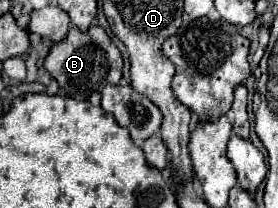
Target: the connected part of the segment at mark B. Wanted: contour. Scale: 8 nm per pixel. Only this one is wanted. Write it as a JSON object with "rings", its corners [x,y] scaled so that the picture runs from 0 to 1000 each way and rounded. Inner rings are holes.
{"rings":[[[327,125],[313,154],[255,135],[241,183],[227,202],[191,212],[191,231],[176,240],[162,279],[162,327],[212,394],[212,413],[234,413],[255,452],[363,442],[385,404],[428,404],[442,279],[428,231],[406,212],[406,192],[363,125]]]}

